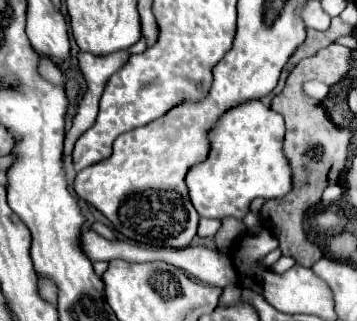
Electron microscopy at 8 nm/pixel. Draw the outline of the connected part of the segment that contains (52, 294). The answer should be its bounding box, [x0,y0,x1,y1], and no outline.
[40,277,56,303]

